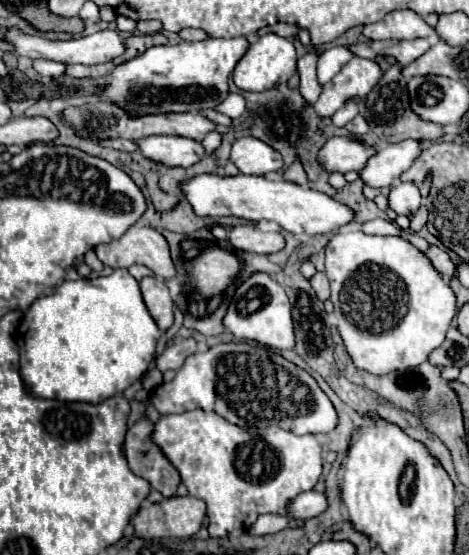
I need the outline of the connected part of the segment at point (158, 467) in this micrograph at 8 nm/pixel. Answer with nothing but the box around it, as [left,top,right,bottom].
[124,419,180,499]

